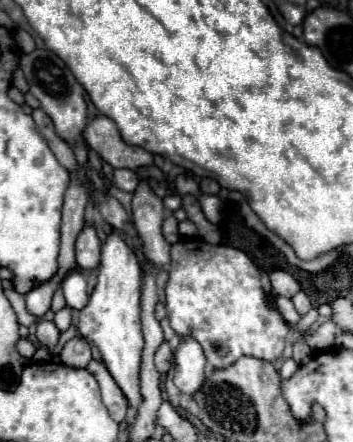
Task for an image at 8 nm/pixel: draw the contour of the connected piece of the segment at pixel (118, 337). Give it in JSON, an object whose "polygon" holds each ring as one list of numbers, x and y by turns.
{"polygon":[[110,233,102,245,102,259,98,269,98,283,94,287,94,293,90,295,88,305,80,311,80,323,78,331,88,341,92,350,93,359,97,360,100,354,100,361,106,365,118,387,124,391,130,407,128,407,128,423,134,421,136,405,140,403,140,387,138,387,138,371,140,371,140,353,144,347,142,327,140,327,140,299,142,299,142,265,136,259,134,251,128,247,128,243,118,235]]}

